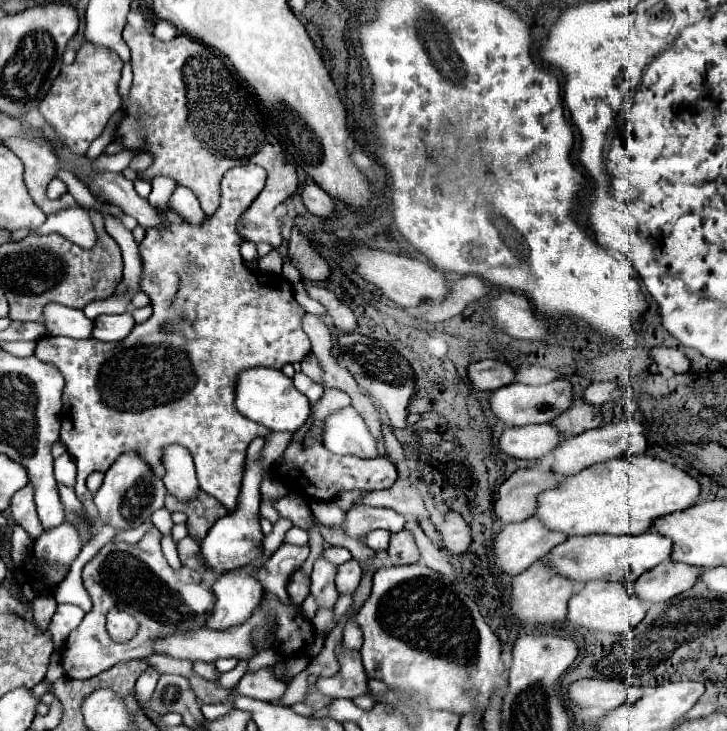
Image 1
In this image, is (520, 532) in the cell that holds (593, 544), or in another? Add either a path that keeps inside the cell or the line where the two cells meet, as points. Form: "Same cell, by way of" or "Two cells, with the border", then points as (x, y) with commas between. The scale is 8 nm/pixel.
Two cells, with the border (541, 560), (547, 555), (547, 552), (550, 552), (554, 547), (557, 547), (560, 543), (563, 543), (567, 539), (567, 537)

